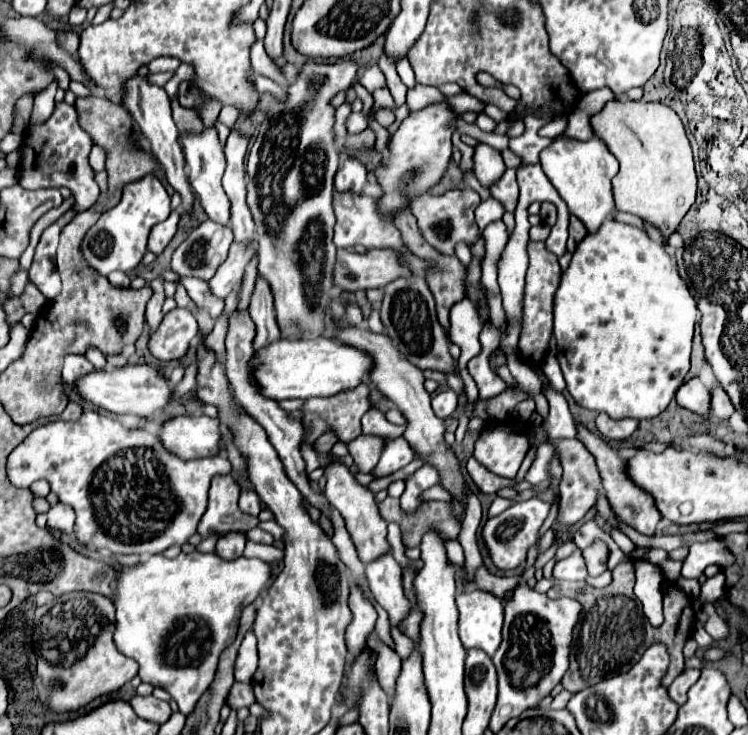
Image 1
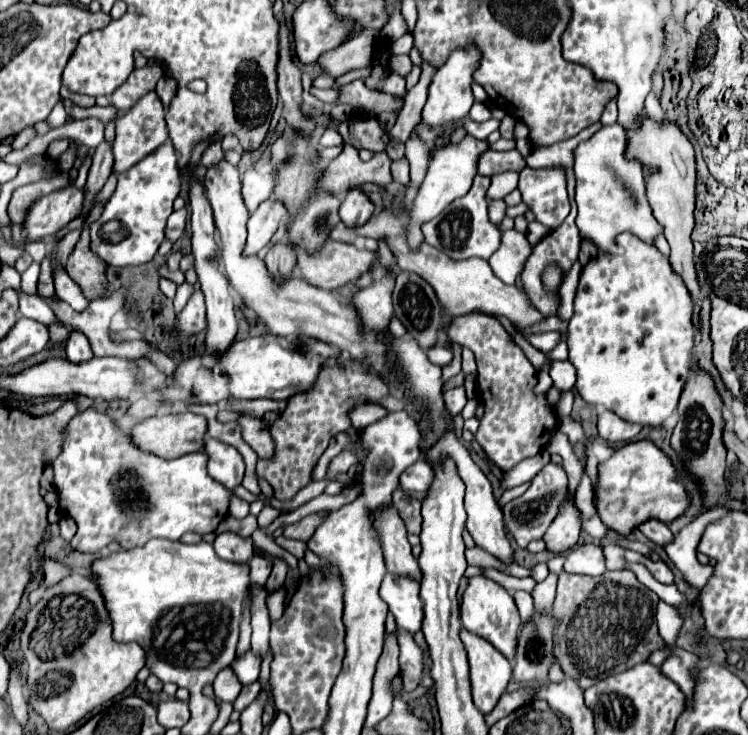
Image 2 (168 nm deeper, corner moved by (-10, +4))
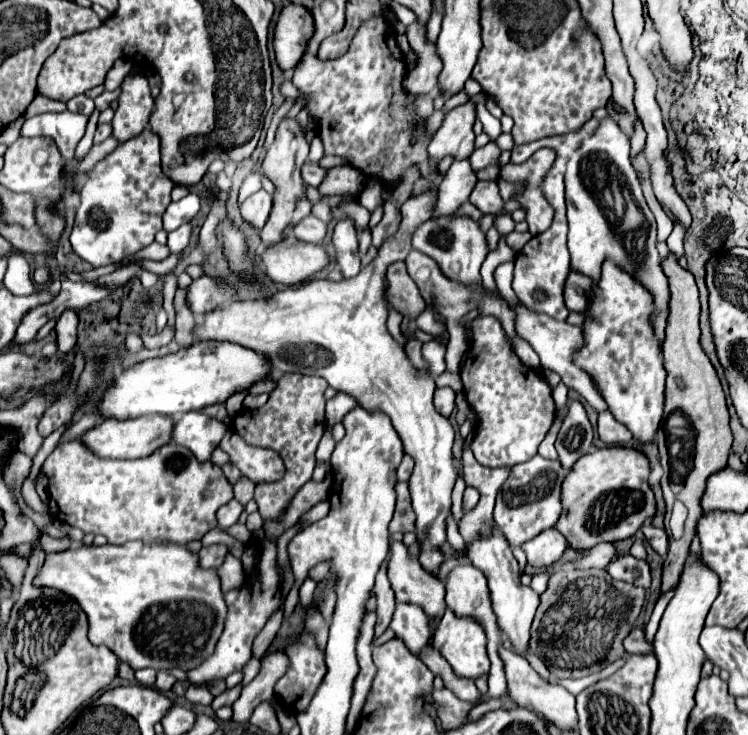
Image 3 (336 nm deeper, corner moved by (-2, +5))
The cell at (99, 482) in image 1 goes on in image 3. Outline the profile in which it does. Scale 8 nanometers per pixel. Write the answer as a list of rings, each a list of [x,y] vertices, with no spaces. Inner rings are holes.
[[[80,440],[60,444],[44,462],[44,474],[50,480],[50,516],[80,528],[84,534],[102,534],[110,544],[124,544],[130,540],[174,542],[188,544],[200,540],[206,532],[216,528],[216,512],[232,500],[232,484],[222,470],[212,462],[198,462],[196,456],[176,444],[164,444],[156,452],[138,460],[110,460],[92,454]]]

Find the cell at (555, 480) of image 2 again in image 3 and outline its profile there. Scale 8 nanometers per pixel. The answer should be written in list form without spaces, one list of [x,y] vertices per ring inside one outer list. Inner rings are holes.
[[[538,454],[510,468],[506,482],[496,494],[494,506],[494,520],[510,546],[520,546],[556,524],[560,518],[560,484],[564,476],[566,472],[560,466],[560,460],[546,460]]]

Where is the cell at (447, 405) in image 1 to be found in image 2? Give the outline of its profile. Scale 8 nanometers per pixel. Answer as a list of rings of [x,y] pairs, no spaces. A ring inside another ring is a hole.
[[[454,387],[454,389],[448,389],[448,391],[444,391],[444,405],[446,405],[446,411],[454,417],[454,415],[458,415],[462,409],[464,409],[464,405],[466,405],[466,391],[464,391],[464,387]]]

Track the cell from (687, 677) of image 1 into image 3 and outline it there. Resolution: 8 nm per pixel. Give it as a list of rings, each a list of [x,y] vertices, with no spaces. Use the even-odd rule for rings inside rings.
[[[632,628],[632,632],[624,638],[624,650],[628,654],[640,654],[640,652],[650,652],[652,644],[644,640],[644,632],[640,628]]]

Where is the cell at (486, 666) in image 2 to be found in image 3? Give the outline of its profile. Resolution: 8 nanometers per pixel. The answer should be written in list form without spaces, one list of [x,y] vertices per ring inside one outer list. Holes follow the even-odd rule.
[[[446,608],[434,632],[434,646],[448,660],[448,664],[458,676],[476,678],[480,674],[488,674],[490,660],[486,656],[486,634],[484,634],[484,628],[470,616],[456,616],[450,608]]]

